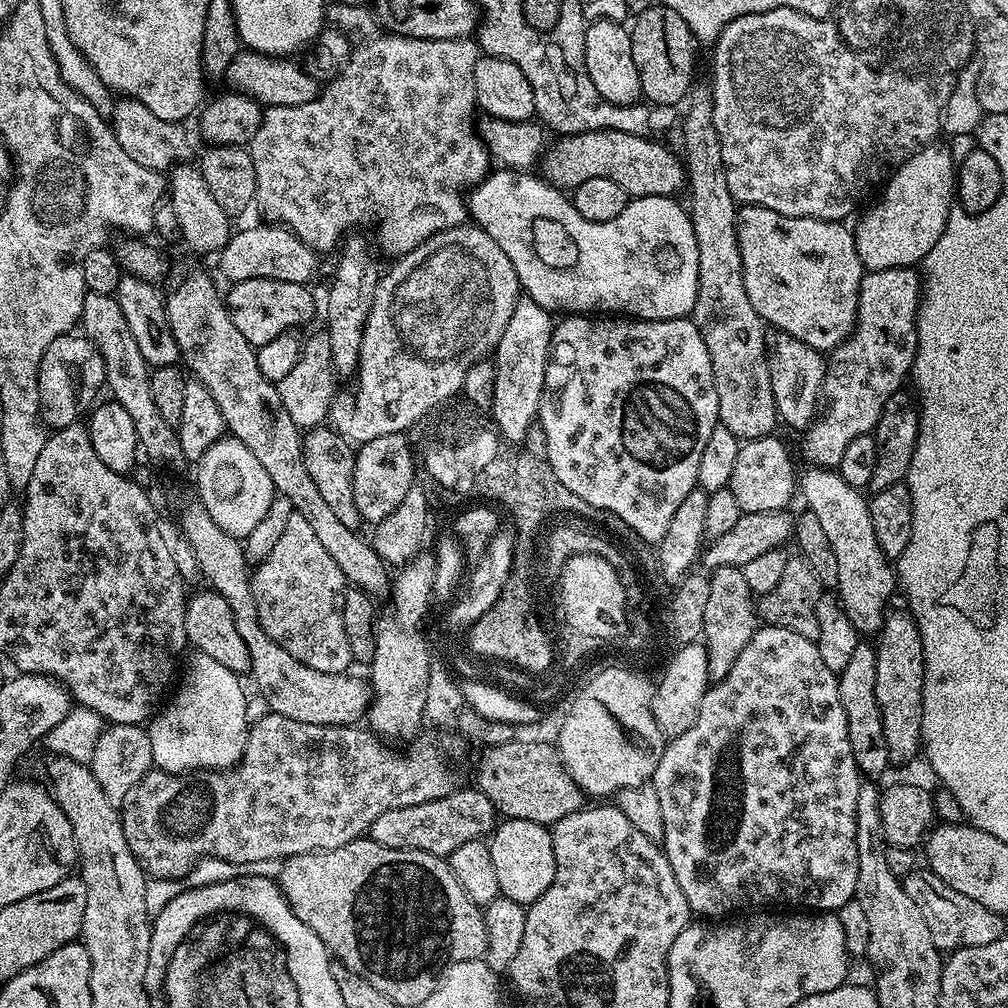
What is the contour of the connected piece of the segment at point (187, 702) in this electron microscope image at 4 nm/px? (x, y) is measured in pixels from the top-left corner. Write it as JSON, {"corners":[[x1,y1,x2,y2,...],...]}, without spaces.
{"corners":[[199,654,193,657,176,697,153,715,146,728,152,763,161,772,195,774,201,770,229,770,239,764,246,750,250,719,241,677,226,670,222,662,214,662,214,658]]}

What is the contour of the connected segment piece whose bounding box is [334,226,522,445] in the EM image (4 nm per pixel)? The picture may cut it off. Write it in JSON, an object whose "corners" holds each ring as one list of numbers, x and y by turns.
{"corners":[[461,226,459,228,447,228,419,244,414,250,410,250,405,256,399,257,392,269,381,275,378,286,372,295,370,314,366,318,366,326,362,334,362,350,360,351,360,362,354,369,356,376,356,397,352,400,349,408,340,408,336,412,334,427,345,440,355,442,357,445,369,444,374,438,382,438,382,434,394,434,395,432,407,433,413,426,419,425,420,420,435,404,444,404,452,395,459,393,464,387,466,370,470,370,475,364,481,363,485,358,491,357,496,351,498,342,506,330,506,322,510,322,510,314,514,314,514,306,520,301,522,289,520,279,510,266,510,258,502,254,502,246,490,238,478,226]]}

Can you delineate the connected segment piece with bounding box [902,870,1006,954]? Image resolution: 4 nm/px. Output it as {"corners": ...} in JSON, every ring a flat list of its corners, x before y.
{"corners":[[913,870,903,877,902,883,906,894,910,894,918,910,922,910,922,918,926,918,926,926,930,926,934,946,938,946,941,953,951,954,959,948,986,946,1005,935,1005,917,1001,913,990,911,982,906,982,902,974,902,974,898,966,898,966,894,958,894,958,890,950,890,950,886,932,872]]}

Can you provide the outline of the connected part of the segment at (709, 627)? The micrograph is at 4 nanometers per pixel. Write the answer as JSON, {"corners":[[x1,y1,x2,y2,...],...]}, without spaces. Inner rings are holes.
{"corners":[[722,566,711,569,708,576,710,598,707,599,702,643,708,655,708,678,715,682,730,674,730,666,742,654,758,627,758,612,754,607,754,593,746,586,743,568]]}

